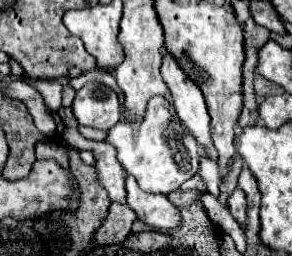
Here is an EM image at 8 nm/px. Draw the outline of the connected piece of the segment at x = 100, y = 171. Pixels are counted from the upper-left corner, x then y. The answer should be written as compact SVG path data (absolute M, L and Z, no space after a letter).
M65 128L62 138L81 150L91 150L95 156L95 170L99 184L107 190L113 202L125 202L125 172L115 158L115 150L107 142L88 140L79 134L77 128Z

